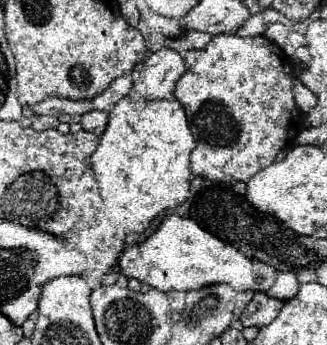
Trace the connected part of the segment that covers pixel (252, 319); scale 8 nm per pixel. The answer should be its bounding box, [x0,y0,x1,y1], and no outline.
[240,291,282,327]

